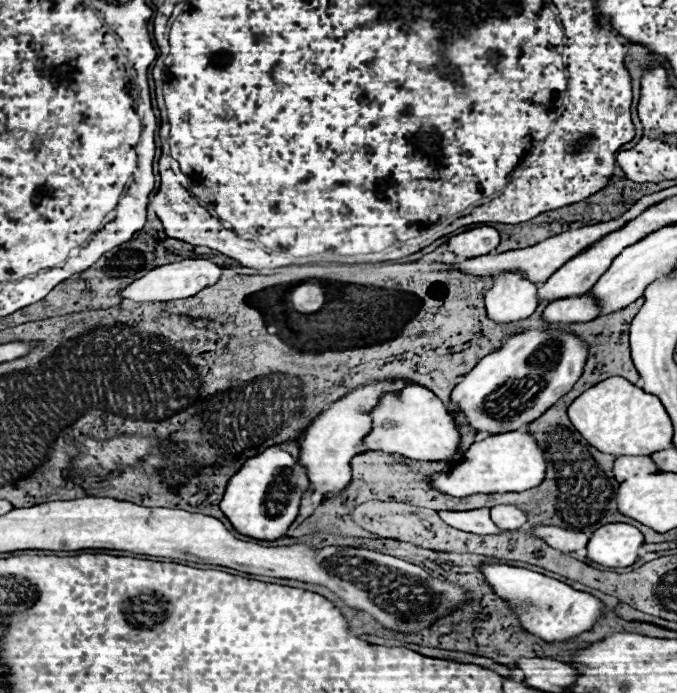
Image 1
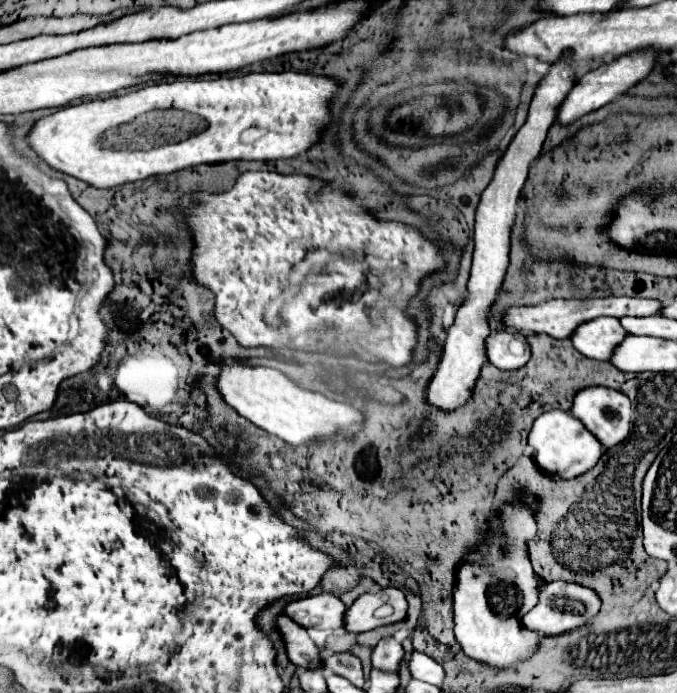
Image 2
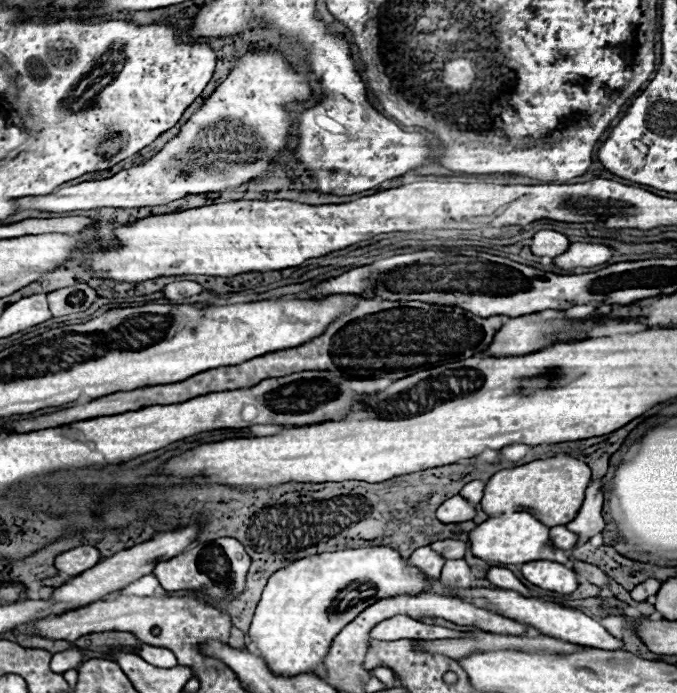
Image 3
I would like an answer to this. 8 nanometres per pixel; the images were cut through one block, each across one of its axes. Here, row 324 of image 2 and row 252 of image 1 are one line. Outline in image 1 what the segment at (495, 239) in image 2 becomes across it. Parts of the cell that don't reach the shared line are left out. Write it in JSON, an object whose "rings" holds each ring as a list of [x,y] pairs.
{"rings":[[[482,226],[450,238],[448,246],[456,254],[456,258],[468,260],[468,258],[490,254],[498,246],[498,242],[500,242],[500,234],[490,226]]]}

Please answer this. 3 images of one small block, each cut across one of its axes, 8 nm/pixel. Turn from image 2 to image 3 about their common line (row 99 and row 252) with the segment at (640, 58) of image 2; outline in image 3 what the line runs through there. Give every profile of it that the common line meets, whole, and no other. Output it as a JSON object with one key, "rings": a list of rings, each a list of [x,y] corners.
{"rings":[[[576,242],[572,244],[564,254],[556,256],[552,262],[558,268],[578,268],[578,266],[598,266],[608,262],[614,256],[614,248],[604,246],[604,244],[582,244]]]}

